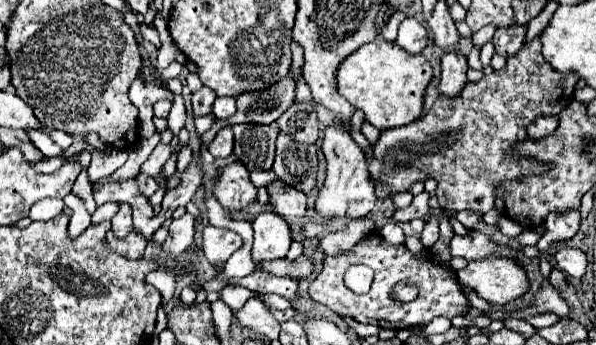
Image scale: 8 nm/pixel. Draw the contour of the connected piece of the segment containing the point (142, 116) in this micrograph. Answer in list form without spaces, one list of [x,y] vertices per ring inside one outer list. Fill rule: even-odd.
[[[137,77],[129,89],[129,99],[139,109],[139,135],[142,139],[148,139],[156,132],[153,124],[153,103],[159,99],[173,101],[173,93],[145,81],[143,77]]]

